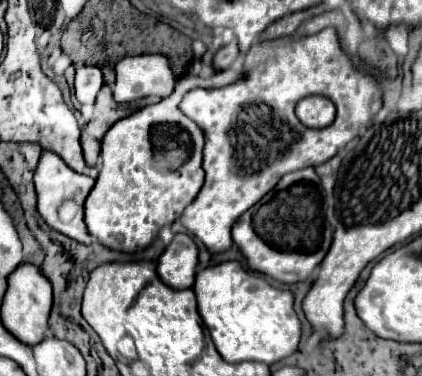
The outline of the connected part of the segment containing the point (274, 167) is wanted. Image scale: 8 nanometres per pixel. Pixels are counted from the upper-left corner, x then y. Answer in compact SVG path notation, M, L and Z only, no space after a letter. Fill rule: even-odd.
M328 27L310 37L280 37L274 41L262 41L262 43L252 45L252 49L244 55L242 77L238 81L234 81L226 87L192 89L184 95L184 99L180 101L178 107L188 119L192 119L204 131L204 137L206 137L204 165L202 165L206 171L206 181L204 181L200 193L196 195L196 199L184 209L184 213L180 215L178 221L194 237L198 237L210 253L220 253L232 245L230 229L232 229L234 221L244 211L248 211L254 203L258 203L270 189L274 189L274 185L282 179L282 175L286 175L290 171L298 171L302 167L322 165L328 159L332 159L340 149L344 149L358 135L360 127L364 127L380 111L382 91L372 77L368 77L352 67L350 59L344 55L344 51L340 47L336 29ZM308 95L324 95L324 97L332 99L332 103L336 105L336 119L332 125L328 125L324 129L310 129L300 123L300 119L294 113L294 107L300 99L304 99ZM250 105L256 105L256 107L266 105L272 113L272 121L278 123L278 119L280 119L288 127L284 129L284 127L276 127L274 123L266 123L266 121L262 121L262 123L250 121L250 143L248 143L248 135L244 135L242 111L248 109Z

